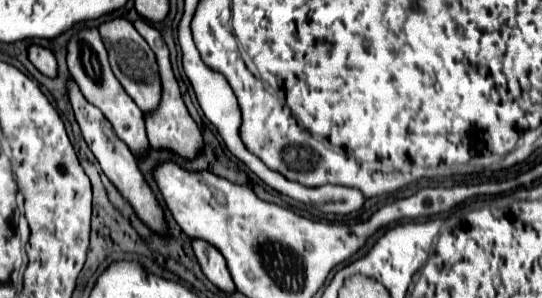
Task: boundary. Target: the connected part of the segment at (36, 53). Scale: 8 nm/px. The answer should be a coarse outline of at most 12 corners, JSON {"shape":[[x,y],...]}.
{"shape":[[30,46],[30,62],[48,78],[56,78],[56,58],[48,48]]}

